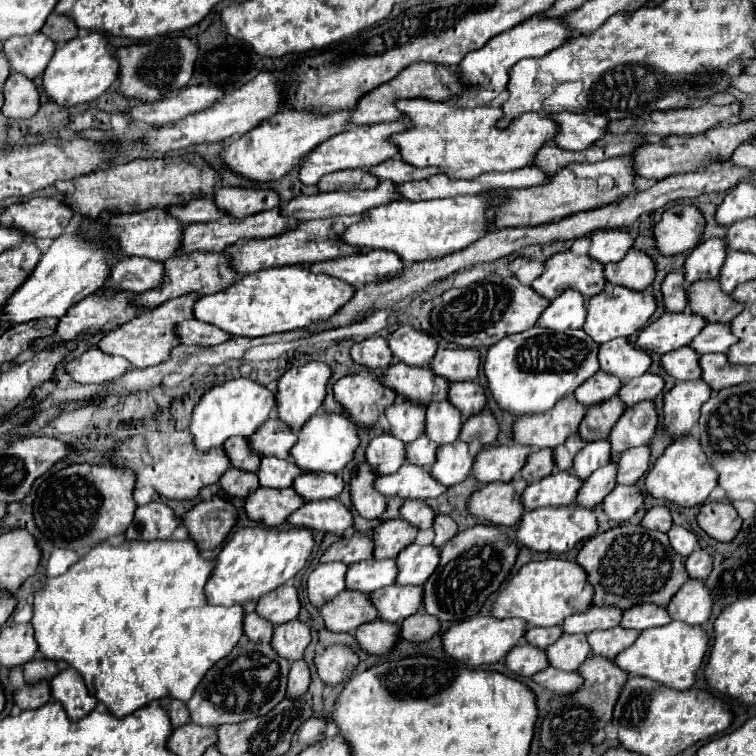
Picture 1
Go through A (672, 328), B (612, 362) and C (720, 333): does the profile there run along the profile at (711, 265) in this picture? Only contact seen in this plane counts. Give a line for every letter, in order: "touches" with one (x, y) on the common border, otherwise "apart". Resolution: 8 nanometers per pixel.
A: apart
B: apart
C: apart

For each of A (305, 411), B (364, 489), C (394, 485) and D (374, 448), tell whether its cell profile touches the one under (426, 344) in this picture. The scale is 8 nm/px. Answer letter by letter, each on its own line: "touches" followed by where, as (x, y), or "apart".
A: apart
B: apart
C: apart
D: apart

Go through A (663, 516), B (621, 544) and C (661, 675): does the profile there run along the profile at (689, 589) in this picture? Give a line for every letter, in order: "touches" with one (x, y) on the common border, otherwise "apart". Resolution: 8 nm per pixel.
A: apart
B: touches (674, 593)
C: touches (686, 623)

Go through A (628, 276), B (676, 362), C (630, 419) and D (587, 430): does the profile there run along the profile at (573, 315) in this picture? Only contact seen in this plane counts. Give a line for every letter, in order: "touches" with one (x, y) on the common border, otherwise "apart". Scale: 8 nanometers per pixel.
A: apart
B: apart
C: apart
D: apart

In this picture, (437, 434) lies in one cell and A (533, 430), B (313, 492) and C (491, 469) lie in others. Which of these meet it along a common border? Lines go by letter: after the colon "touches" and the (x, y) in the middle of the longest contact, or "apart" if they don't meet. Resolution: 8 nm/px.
A: apart
B: apart
C: apart

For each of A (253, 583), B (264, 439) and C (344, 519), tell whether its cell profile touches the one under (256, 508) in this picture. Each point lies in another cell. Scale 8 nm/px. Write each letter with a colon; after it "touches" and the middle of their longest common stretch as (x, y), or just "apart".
A: touches (267, 527)
B: apart
C: touches (295, 510)

